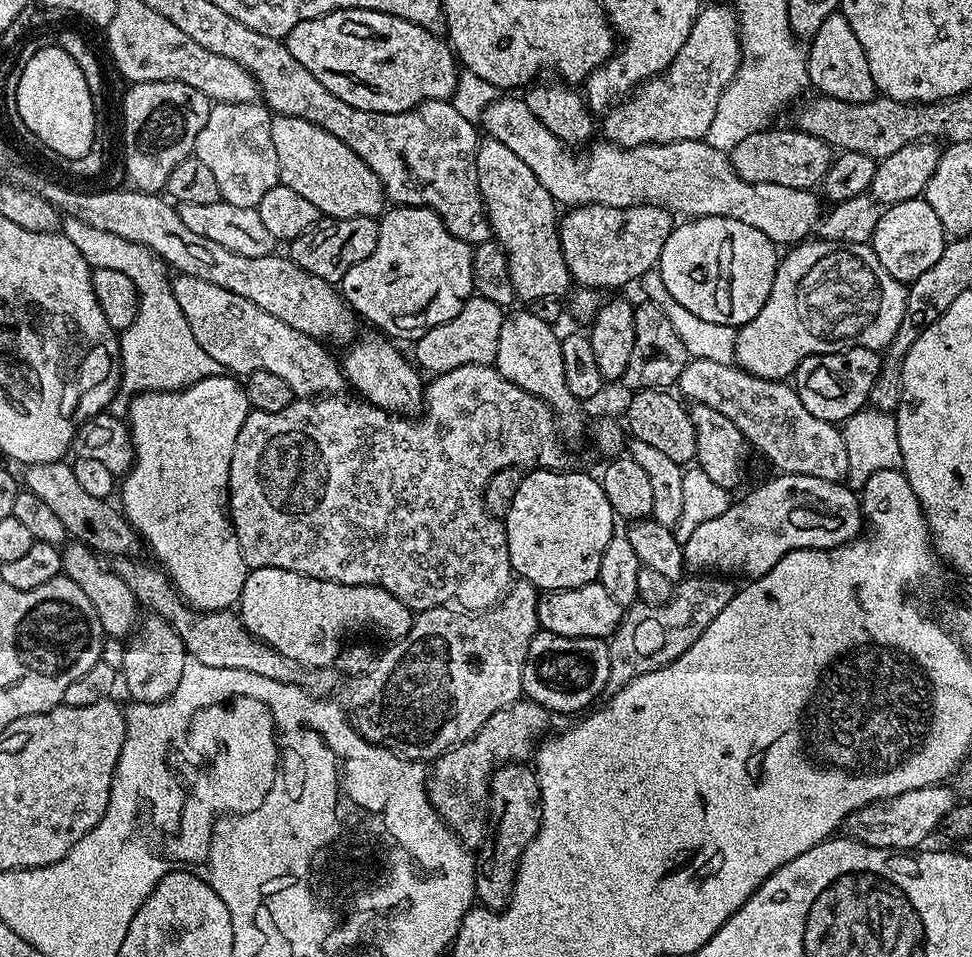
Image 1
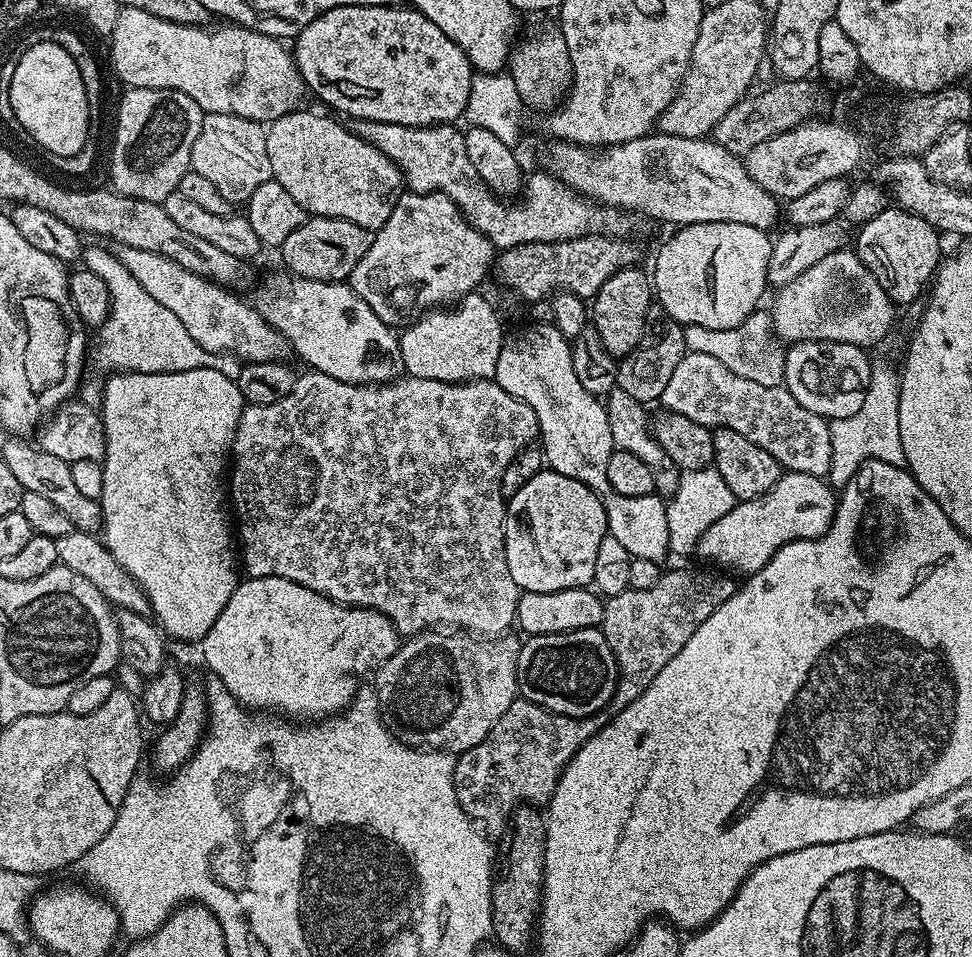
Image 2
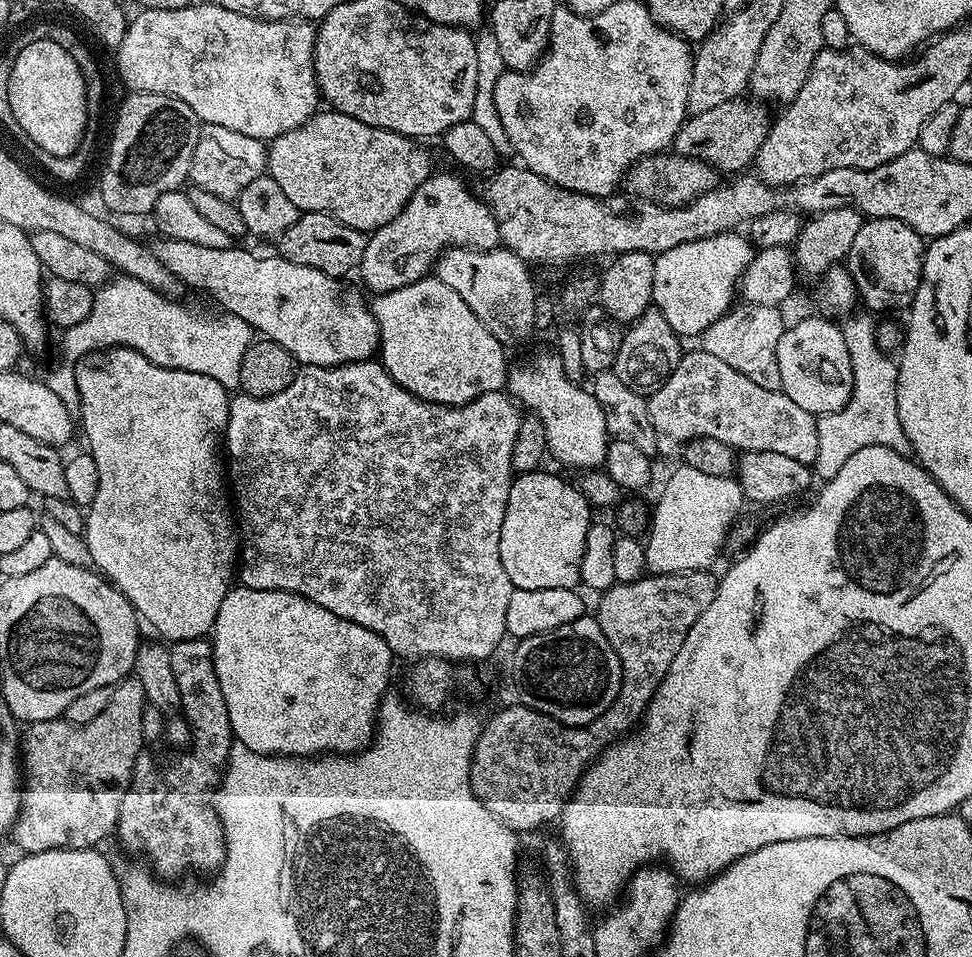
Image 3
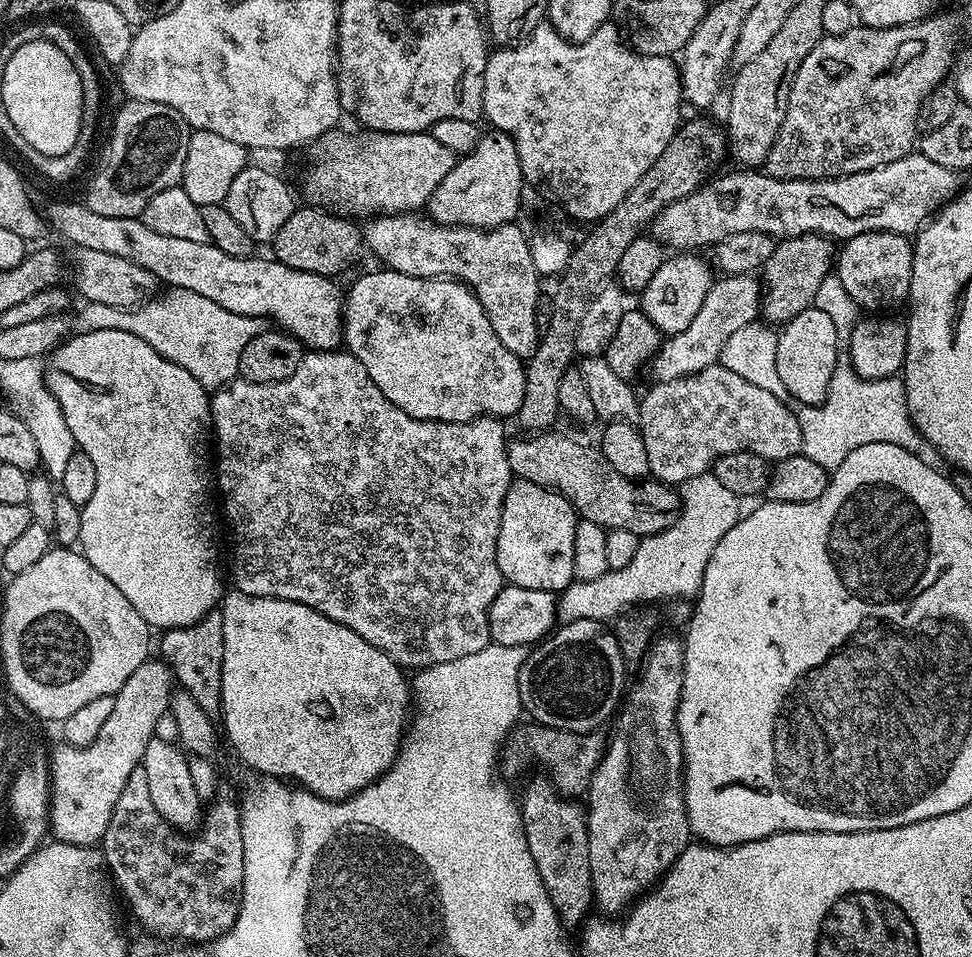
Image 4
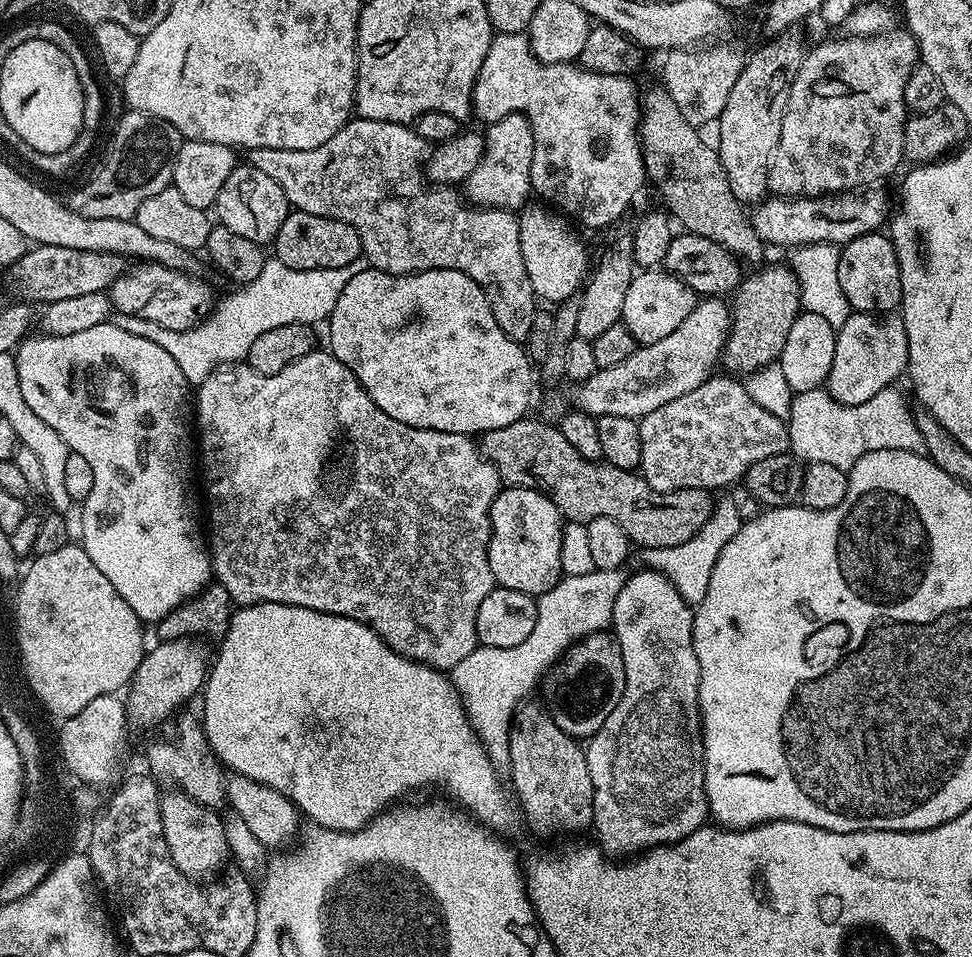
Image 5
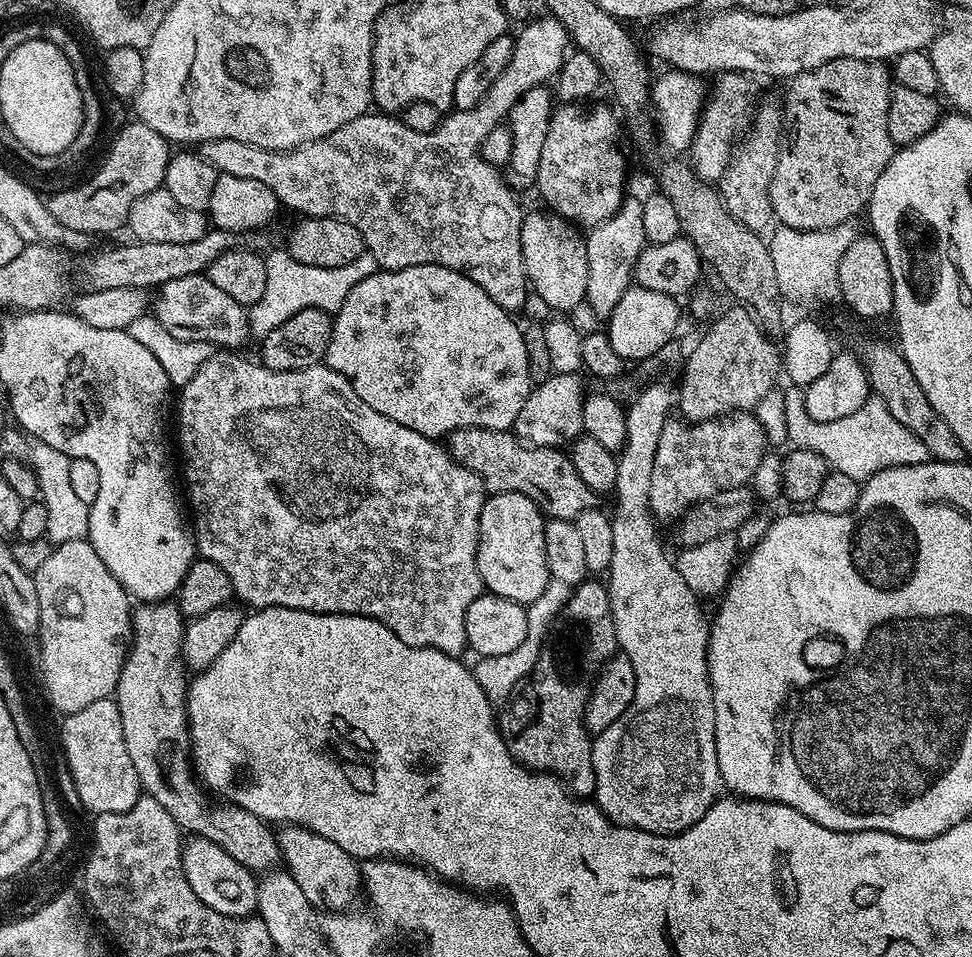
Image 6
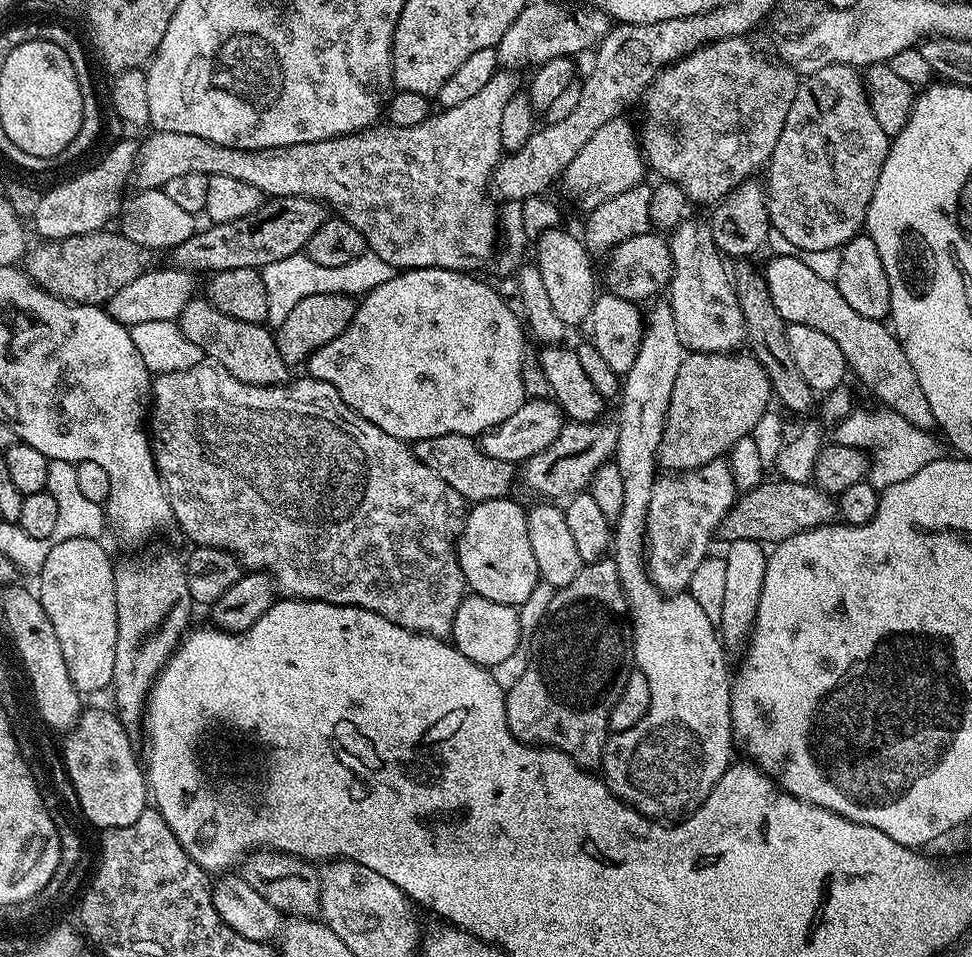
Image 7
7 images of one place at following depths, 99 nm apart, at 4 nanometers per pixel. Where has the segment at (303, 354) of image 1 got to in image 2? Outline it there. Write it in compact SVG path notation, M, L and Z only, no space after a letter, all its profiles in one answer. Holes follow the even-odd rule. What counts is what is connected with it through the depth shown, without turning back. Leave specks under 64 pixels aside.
M117 243L114 255L130 274L134 274L138 284L170 314L176 315L178 322L186 326L190 338L198 342L208 352L231 354L237 361L253 364L266 360L287 361L290 356L288 340L281 332L274 330L258 314L251 303L239 300L235 291L229 290L222 284L215 284L204 276L186 270L186 266L178 266L170 258L158 254L154 250L140 250L138 246L128 246Z

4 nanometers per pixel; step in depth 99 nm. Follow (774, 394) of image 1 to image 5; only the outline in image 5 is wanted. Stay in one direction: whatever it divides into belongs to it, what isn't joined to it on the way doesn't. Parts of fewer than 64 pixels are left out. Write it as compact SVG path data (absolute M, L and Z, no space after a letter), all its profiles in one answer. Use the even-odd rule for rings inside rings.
M728 374L723 375L709 376L706 382L702 382L702 386L690 390L690 394L682 394L682 398L666 402L666 406L650 410L650 414L639 420L642 458L638 472L654 490L669 492L683 488L724 488L735 480L736 483L741 481L754 462L762 462L762 458L789 451L787 423L758 406L739 379Z

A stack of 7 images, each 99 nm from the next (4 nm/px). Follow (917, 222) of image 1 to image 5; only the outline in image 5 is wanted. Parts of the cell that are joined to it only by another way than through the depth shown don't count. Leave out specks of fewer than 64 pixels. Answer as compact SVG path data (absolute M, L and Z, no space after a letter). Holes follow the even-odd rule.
M880 230L867 232L843 245L838 258L838 279L853 313L897 311L902 298L902 274L891 235Z

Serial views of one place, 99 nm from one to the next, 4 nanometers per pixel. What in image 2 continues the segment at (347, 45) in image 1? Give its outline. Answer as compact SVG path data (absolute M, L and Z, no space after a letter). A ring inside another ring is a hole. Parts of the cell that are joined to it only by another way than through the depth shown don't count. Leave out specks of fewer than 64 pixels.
M338 6L334 10L326 10L314 22L307 24L294 38L294 55L296 68L304 79L304 87L309 93L312 92L324 104L329 104L331 111L336 114L345 112L352 120L373 120L374 122L394 122L398 126L418 126L426 128L429 124L452 124L456 119L460 120L467 106L470 96L471 80L474 69L466 54L430 18L426 18L421 12L417 12L411 6L395 8L395 6Z

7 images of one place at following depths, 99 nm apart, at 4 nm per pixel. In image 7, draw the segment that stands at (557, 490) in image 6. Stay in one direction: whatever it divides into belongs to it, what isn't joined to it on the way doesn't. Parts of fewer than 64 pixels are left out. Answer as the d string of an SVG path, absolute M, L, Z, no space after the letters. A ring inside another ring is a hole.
M442 434L438 438L422 438L411 445L412 453L422 462L422 466L430 466L442 482L454 486L458 494L462 494L465 502L480 504L483 500L499 500L507 497L512 488L513 465L498 458L487 456L481 445L473 437L462 434Z

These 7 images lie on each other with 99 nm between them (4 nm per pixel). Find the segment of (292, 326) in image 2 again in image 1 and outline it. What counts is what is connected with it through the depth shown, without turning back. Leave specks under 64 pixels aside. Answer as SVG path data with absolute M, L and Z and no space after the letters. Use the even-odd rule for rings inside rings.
M357 339L347 345L349 348L344 360L342 356L342 371L347 383L353 384L357 388L355 391L373 408L384 408L387 412L396 413L397 416L415 417L424 407L425 377L409 357L408 361L395 348L397 345L391 339L380 339L384 340Z

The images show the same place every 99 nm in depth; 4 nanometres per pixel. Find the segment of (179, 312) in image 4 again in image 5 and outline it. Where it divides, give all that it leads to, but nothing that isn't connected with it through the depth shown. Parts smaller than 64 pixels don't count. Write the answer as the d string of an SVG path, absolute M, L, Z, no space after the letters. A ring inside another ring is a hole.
M363 254L354 258L350 266L338 266L338 270L290 270L290 266L282 266L280 260L268 258L262 266L262 274L254 278L254 282L243 285L239 290L232 290L236 292L230 293L228 300L221 304L219 301L190 330L166 330L158 326L158 322L146 322L133 316L117 315L114 323L122 330L150 338L150 342L158 342L158 346L162 346L162 350L166 350L166 354L178 362L189 385L198 386L220 365L247 361L250 346L254 346L258 334L266 334L266 330L274 330L278 326L316 326L319 320L320 323L327 321L346 282L350 282L354 274L362 274L362 270L368 267L369 262Z

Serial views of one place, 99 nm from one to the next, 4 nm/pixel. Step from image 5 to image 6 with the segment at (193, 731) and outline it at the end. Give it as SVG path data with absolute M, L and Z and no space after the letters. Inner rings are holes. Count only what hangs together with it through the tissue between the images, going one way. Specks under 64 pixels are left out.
M140 602L133 607L132 639L114 693L118 714L122 714L126 751L130 753L130 762L134 762L134 774L138 774L141 789L162 802L170 818L174 818L185 833L204 836L222 846L230 858L249 868L253 874L263 874L275 869L282 860L273 829L237 804L210 798L194 775L194 764L190 759L186 679L180 673L180 643L185 623L186 618L172 602Z

